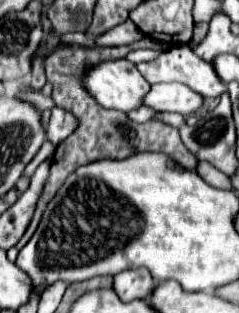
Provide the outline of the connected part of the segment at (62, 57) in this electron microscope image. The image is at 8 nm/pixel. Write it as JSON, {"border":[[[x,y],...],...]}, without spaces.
{"border":[[[146,37],[132,43],[132,45],[122,45],[122,47],[92,47],[90,49],[90,47],[80,47],[80,45],[64,45],[62,49],[58,49],[50,57],[46,57],[46,77],[54,85],[52,99],[58,107],[68,109],[70,113],[74,113],[80,119],[80,125],[68,139],[64,139],[56,147],[56,153],[54,153],[52,165],[50,165],[48,183],[44,185],[44,191],[38,199],[36,211],[32,215],[32,221],[30,221],[26,233],[22,235],[22,239],[16,245],[18,249],[22,249],[30,241],[32,233],[36,231],[38,221],[40,221],[44,209],[46,209],[48,199],[54,197],[54,193],[62,187],[64,179],[72,171],[76,171],[76,167],[80,167],[80,165],[86,165],[86,163],[92,163],[92,161],[104,159],[104,157],[106,159],[124,159],[124,157],[130,157],[134,153],[142,153],[142,151],[160,151],[160,153],[166,153],[168,157],[172,157],[182,167],[196,169],[196,157],[184,147],[184,143],[180,143],[180,135],[178,135],[176,127],[170,127],[170,125],[154,121],[154,119],[146,121],[146,123],[134,123],[122,111],[108,111],[108,109],[100,107],[94,101],[94,97],[90,97],[86,93],[86,89],[82,87],[82,77],[84,77],[86,67],[96,65],[100,61],[108,61],[108,59],[122,59],[122,57],[126,57],[126,53],[130,53],[134,49],[142,49],[142,47],[148,47]]]}

